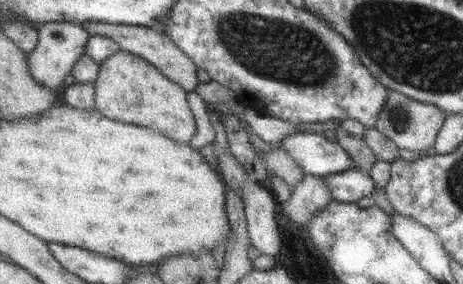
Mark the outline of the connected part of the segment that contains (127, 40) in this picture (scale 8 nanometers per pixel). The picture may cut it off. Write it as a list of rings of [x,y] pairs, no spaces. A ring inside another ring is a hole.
[[[87,22],[87,24],[81,24],[81,26],[85,27],[93,35],[114,38],[122,46],[122,50],[142,56],[145,60],[149,60],[149,62],[157,65],[157,68],[160,68],[170,80],[176,81],[187,92],[195,91],[195,87],[199,86],[197,78],[198,66],[192,60],[192,57],[179,47],[169,33],[148,27],[111,24],[111,22]]]

